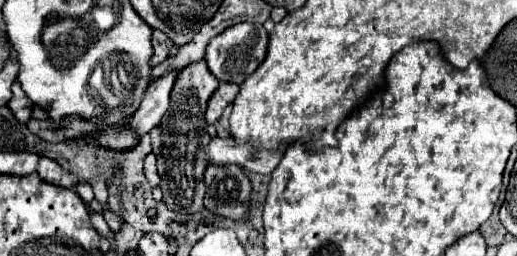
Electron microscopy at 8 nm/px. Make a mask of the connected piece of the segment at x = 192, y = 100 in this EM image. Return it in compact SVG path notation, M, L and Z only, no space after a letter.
M205 60L189 64L183 68L175 80L175 88L171 90L171 106L165 112L163 120L149 132L153 142L153 154L157 156L159 170L159 186L163 190L163 202L169 210L179 214L195 214L203 210L203 172L207 168L205 146L209 144L209 134L205 132L205 110L207 100L217 90L219 80L211 76Z

